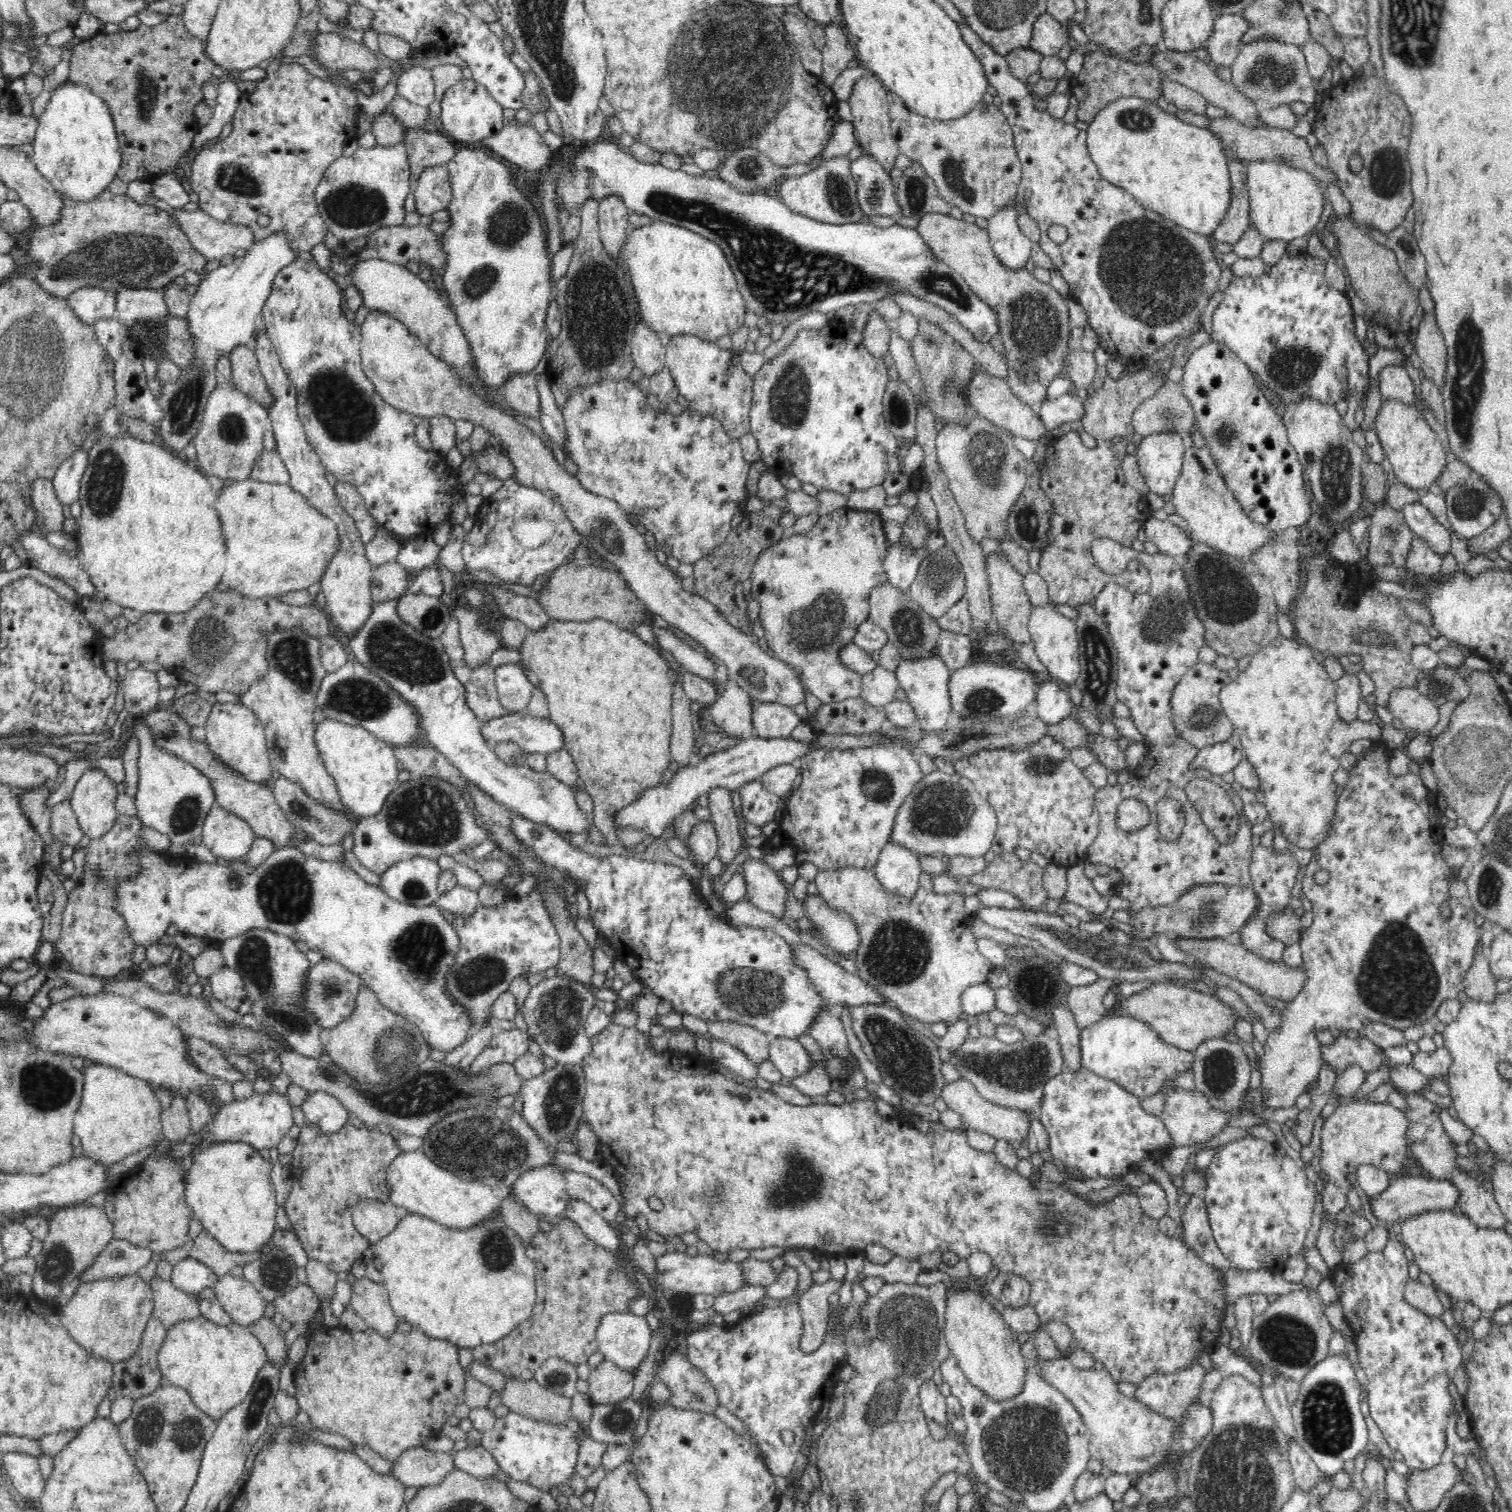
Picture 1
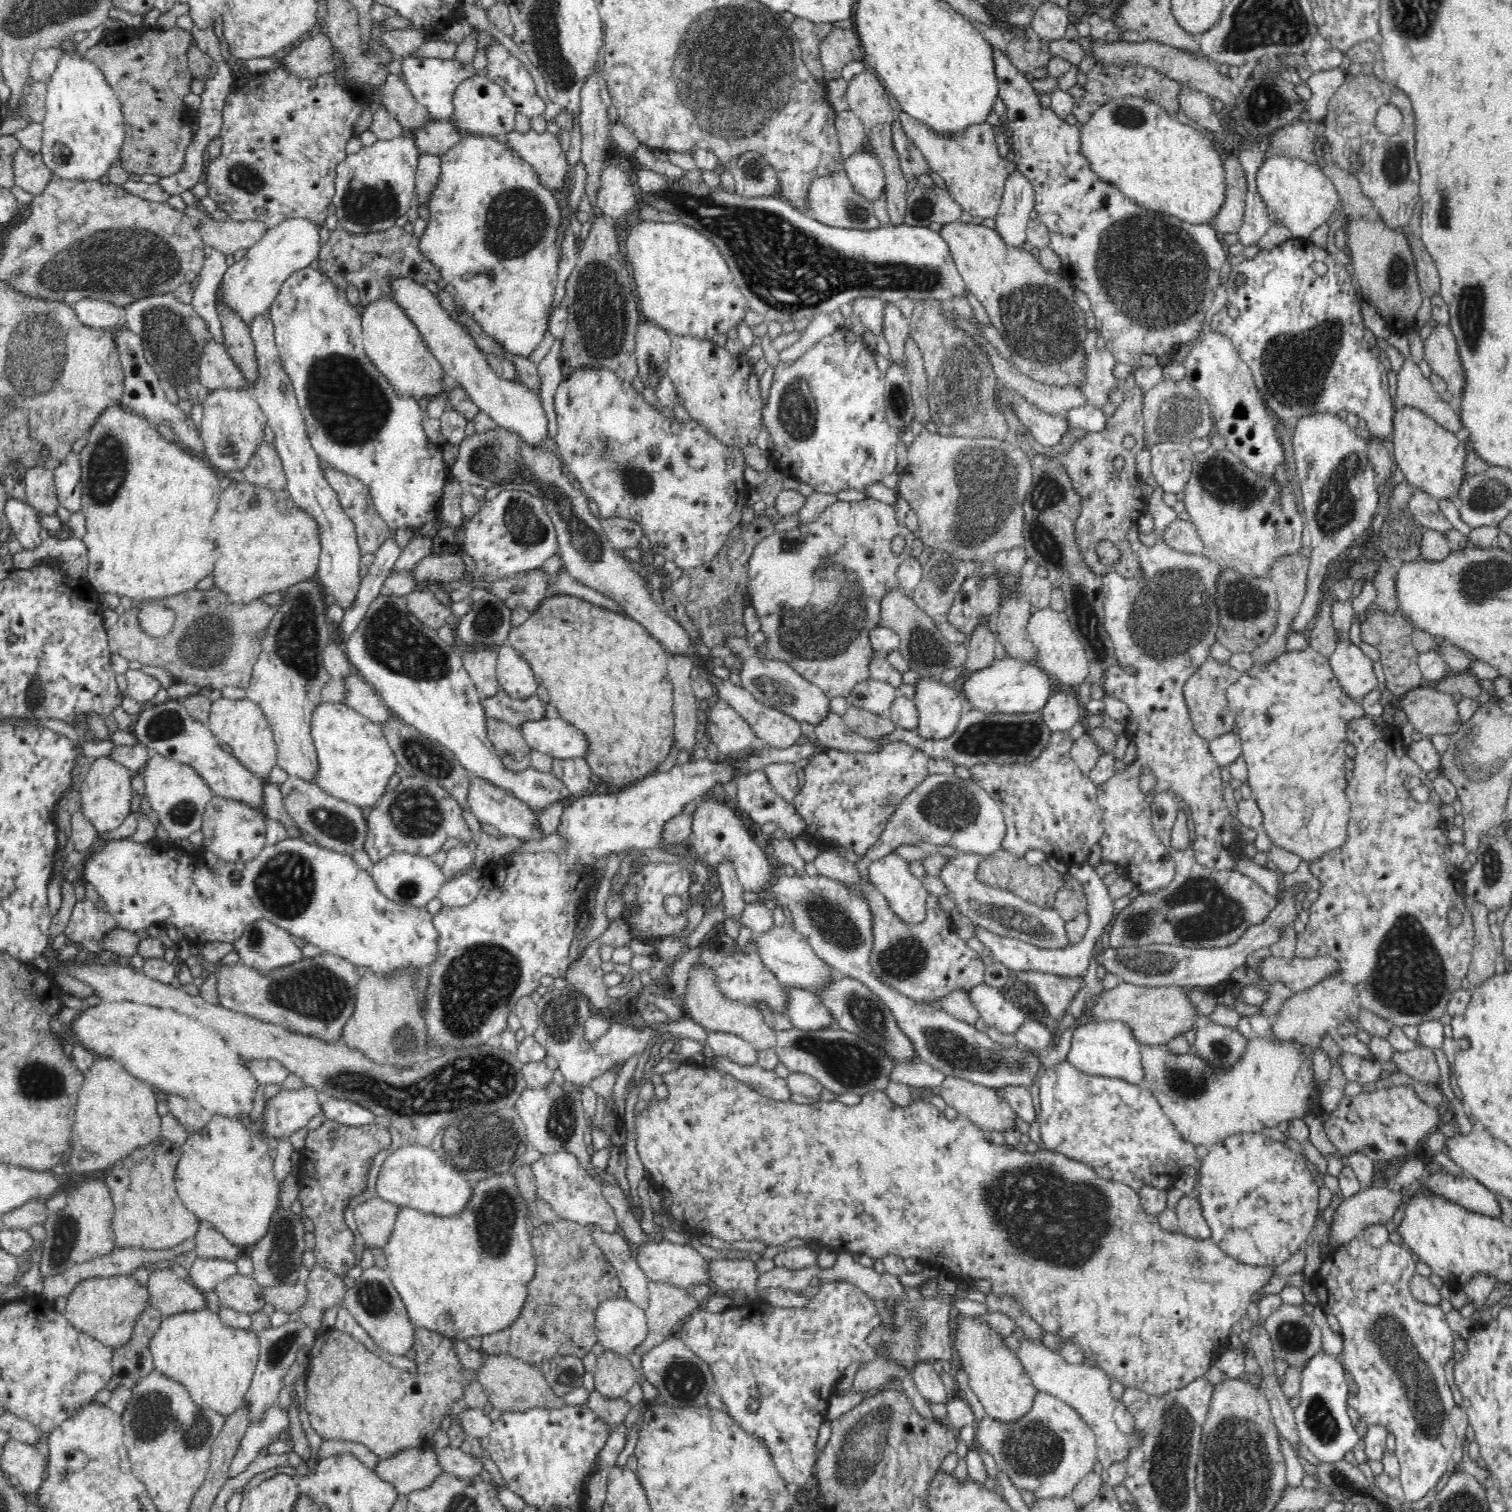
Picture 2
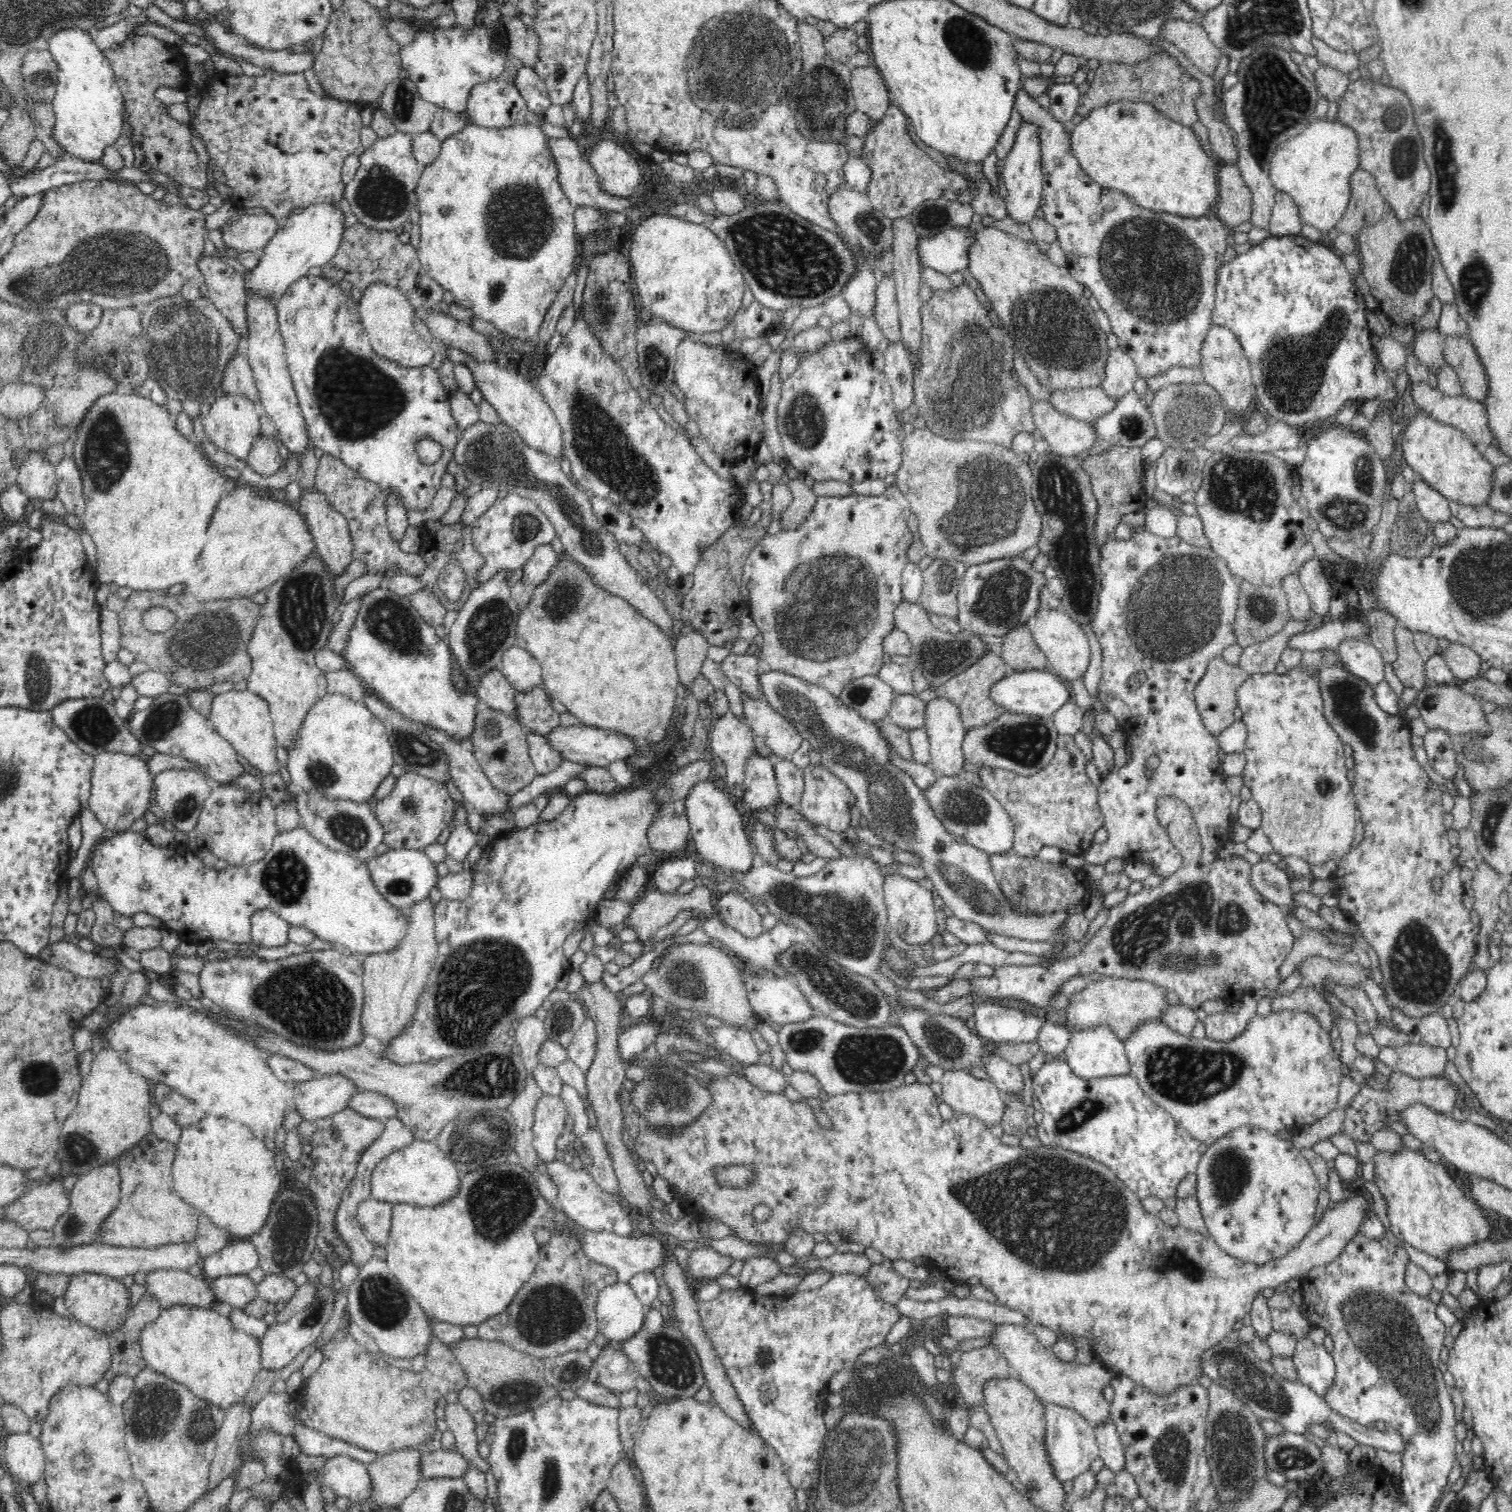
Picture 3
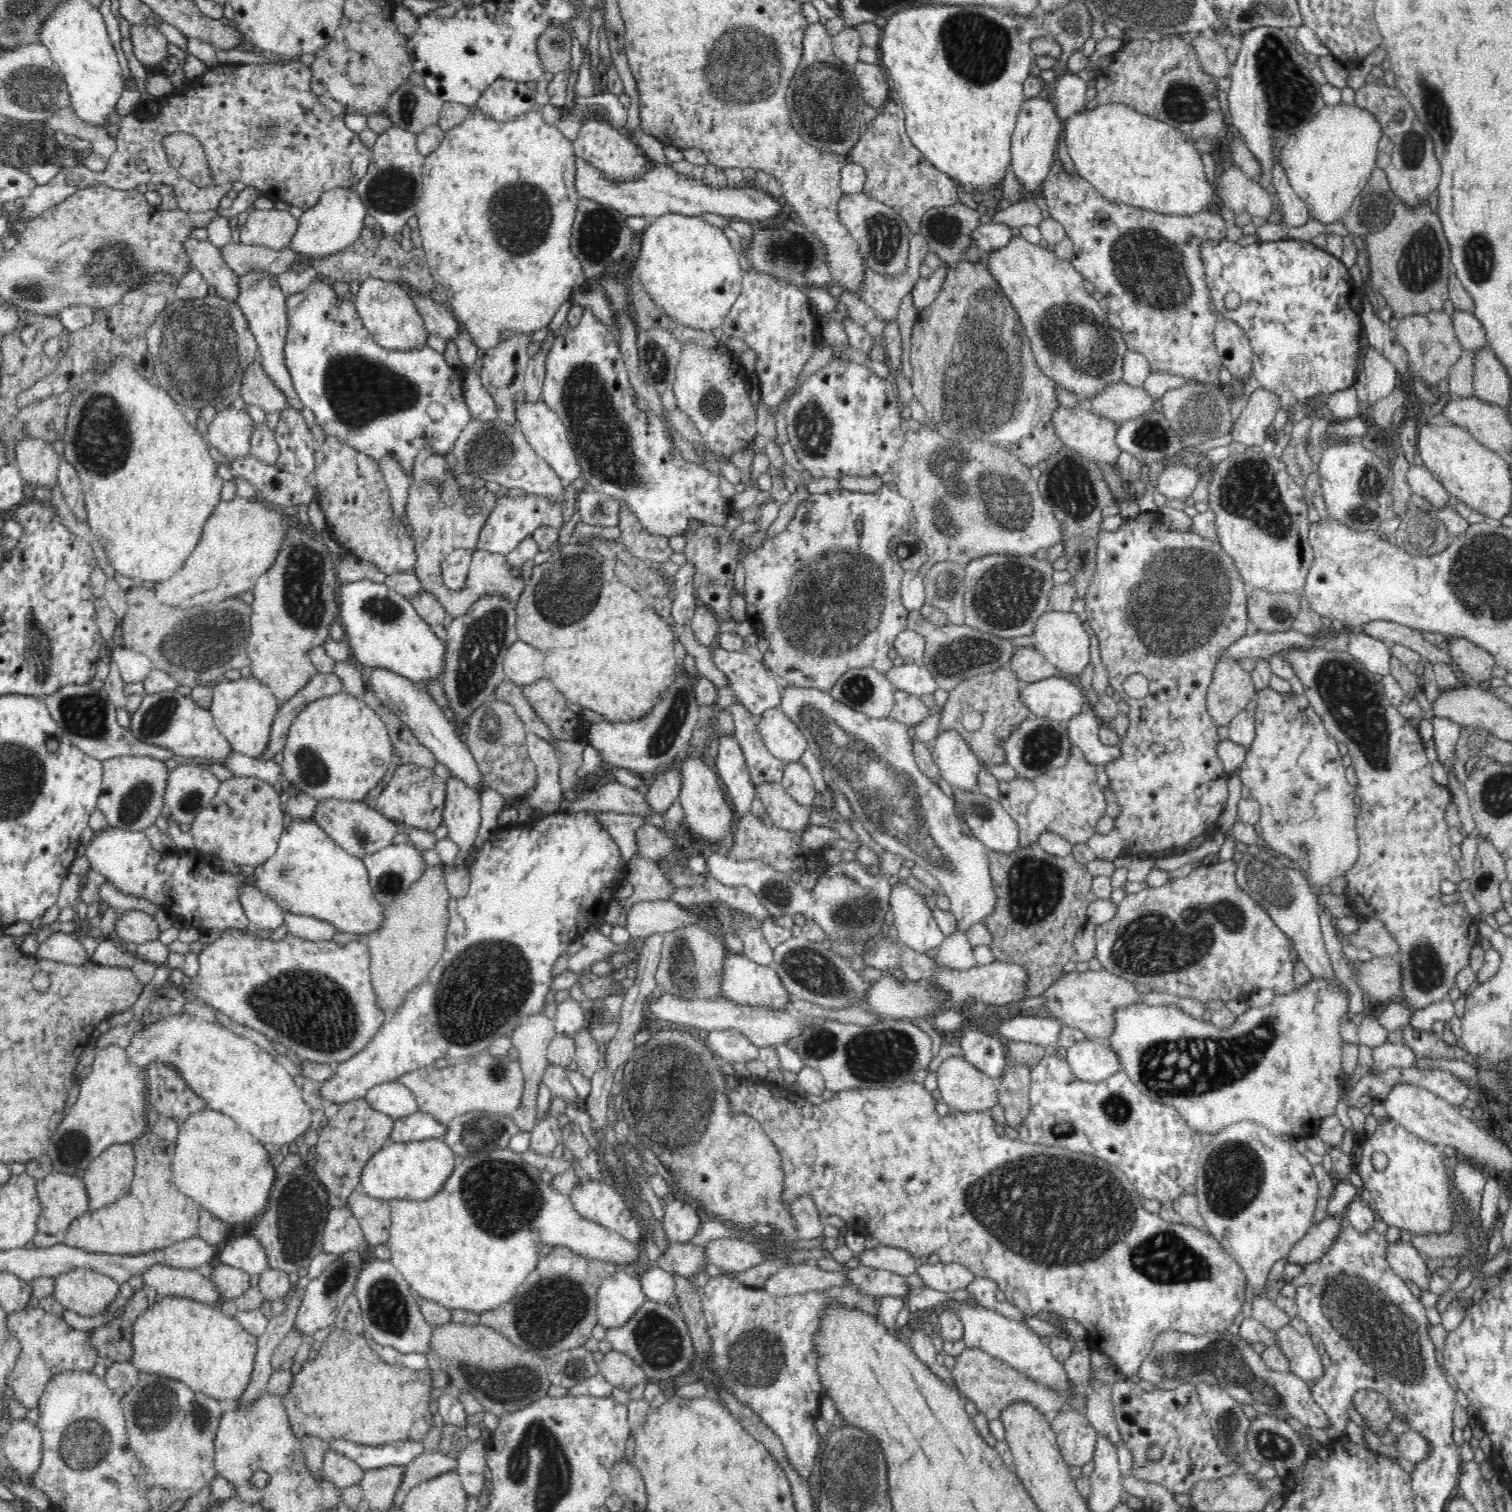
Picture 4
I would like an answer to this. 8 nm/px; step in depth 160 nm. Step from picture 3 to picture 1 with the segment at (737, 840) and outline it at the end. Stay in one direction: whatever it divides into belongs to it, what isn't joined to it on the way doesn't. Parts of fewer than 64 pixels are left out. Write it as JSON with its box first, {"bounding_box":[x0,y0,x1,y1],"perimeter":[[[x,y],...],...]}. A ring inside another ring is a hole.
{"bounding_box":[687,821,788,920],"perimeter":[[[698,821],[698,824],[690,831],[687,848],[690,858],[700,867],[705,867],[717,854],[718,833],[714,829],[714,823],[710,821]],[[760,859],[743,862],[747,898],[755,907],[782,920],[788,884],[770,865]]]}

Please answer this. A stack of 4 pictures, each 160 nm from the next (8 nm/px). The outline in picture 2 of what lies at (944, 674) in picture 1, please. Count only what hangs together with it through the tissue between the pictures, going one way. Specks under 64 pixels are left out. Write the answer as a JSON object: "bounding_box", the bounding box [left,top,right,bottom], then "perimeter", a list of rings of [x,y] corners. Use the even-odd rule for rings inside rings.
{"bounding_box":[915,677,966,740],"perimeter":[[[924,677],[915,685],[915,706],[919,723],[917,732],[926,738],[943,740],[956,730],[966,709],[960,694],[940,678]]]}

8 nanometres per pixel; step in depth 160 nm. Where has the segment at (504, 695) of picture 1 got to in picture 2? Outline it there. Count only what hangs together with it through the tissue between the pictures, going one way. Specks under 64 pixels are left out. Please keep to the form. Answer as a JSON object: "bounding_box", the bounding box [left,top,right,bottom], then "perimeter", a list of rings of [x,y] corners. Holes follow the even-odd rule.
{"bounding_box":[497,644,539,700],"perimeter":[[[508,644],[497,648],[498,683],[511,698],[526,700],[537,694],[539,685],[530,664]]]}

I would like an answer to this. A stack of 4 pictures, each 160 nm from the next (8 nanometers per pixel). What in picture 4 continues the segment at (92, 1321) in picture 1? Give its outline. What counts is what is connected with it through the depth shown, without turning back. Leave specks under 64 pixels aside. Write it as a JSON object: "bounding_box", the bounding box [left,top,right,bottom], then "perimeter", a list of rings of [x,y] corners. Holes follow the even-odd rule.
{"bounding_box":[52,1267,120,1317],"perimeter":[[[82,1267],[54,1279],[52,1295],[63,1308],[88,1317],[106,1311],[120,1288],[110,1276]]]}

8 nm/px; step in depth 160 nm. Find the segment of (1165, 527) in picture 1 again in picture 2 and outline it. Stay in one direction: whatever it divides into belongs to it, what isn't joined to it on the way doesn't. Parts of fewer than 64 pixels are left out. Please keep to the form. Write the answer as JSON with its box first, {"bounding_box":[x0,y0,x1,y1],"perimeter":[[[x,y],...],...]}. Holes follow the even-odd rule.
{"bounding_box":[1159,518,1204,555],"perimeter":[[[1177,518],[1174,522],[1170,522],[1164,534],[1159,535],[1159,539],[1163,544],[1170,545],[1174,550],[1183,553],[1200,555],[1204,548],[1204,543],[1190,520],[1184,521]]]}

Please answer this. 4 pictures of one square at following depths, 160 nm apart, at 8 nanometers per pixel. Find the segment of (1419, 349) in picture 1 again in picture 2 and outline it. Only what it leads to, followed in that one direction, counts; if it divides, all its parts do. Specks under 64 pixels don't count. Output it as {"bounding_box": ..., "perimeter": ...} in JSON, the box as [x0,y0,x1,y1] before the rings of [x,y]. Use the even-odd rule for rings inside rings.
{"bounding_box":[1423,323,1466,396],"perimeter":[[[1438,323],[1423,343],[1424,359],[1430,365],[1432,372],[1448,383],[1450,394],[1462,396],[1466,373],[1452,329],[1446,324]]]}

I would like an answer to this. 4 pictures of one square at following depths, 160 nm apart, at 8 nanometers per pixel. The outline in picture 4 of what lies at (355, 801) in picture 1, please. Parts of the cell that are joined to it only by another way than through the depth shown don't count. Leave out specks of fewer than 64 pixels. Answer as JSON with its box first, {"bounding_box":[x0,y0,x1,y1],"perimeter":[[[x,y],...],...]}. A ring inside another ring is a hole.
{"bounding_box":[282,690,393,801],"perimeter":[[[342,690],[316,702],[310,702],[292,721],[283,748],[282,779],[296,784],[300,788],[299,791],[309,794],[317,801],[328,798],[362,801],[367,799],[368,791],[382,781],[393,755],[393,742],[385,722],[362,698],[346,694]]]}

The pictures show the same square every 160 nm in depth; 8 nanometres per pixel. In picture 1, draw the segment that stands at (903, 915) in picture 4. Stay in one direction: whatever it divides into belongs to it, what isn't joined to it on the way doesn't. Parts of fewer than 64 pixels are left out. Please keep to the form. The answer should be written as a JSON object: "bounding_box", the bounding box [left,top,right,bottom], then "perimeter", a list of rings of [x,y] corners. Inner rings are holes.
{"bounding_box":[872,840,922,898],"perimeter":[[[893,840],[886,843],[872,871],[886,890],[904,898],[914,898],[922,872],[919,854]]]}

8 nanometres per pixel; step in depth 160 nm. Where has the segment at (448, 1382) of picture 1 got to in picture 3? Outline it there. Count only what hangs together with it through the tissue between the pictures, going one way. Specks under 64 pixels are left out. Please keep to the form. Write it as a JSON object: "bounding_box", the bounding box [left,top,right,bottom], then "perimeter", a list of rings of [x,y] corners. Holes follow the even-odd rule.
{"bounding_box":[295,1330,468,1455],"perimeter":[[[346,1330],[336,1331],[328,1344],[321,1348],[323,1360],[317,1371],[302,1384],[295,1396],[297,1420],[334,1439],[342,1439],[358,1448],[387,1455],[398,1449],[415,1449],[424,1440],[432,1438],[436,1428],[434,1409],[438,1400],[448,1393],[462,1394],[468,1387],[466,1373],[451,1348],[446,1348],[433,1334],[425,1351],[425,1365],[419,1372],[406,1371],[403,1365],[388,1363],[382,1353],[369,1353]]]}

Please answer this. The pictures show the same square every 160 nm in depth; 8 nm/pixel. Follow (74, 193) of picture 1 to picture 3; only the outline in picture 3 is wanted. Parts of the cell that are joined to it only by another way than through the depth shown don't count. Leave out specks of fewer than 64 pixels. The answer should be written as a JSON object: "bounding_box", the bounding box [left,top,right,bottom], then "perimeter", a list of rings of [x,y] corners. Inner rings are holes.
{"bounding_box":[49,27,123,164],"perimeter":[[[76,27],[54,31],[49,37],[49,51],[57,64],[58,86],[54,98],[50,102],[54,112],[53,138],[63,146],[66,155],[74,155],[81,162],[96,164],[103,159],[106,147],[112,146],[120,136],[123,124],[123,94],[116,82],[110,61],[104,57],[103,51],[94,43],[88,30]]]}

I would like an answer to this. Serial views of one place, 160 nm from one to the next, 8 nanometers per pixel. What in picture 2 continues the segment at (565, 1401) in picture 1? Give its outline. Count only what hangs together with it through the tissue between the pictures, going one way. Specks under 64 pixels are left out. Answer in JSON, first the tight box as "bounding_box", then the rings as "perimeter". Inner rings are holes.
{"bounding_box":[474,1355,564,1411],"perimeter":[[[486,1355],[474,1378],[482,1384],[488,1401],[501,1411],[524,1411],[532,1407],[561,1407],[564,1402],[550,1388],[539,1367],[510,1355]]]}

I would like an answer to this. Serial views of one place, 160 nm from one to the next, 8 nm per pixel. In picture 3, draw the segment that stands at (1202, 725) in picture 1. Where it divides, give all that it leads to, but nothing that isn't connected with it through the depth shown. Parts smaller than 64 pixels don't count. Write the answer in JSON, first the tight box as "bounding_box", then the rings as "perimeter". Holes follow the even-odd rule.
{"bounding_box":[1194,656,1251,735],"perimeter":[[[1221,656],[1215,657],[1210,662],[1207,672],[1194,688],[1194,699],[1197,710],[1202,717],[1202,722],[1206,729],[1213,735],[1219,735],[1226,730],[1235,720],[1234,710],[1239,708],[1237,693],[1242,683],[1247,682],[1251,678],[1246,670],[1239,666],[1231,666],[1230,662],[1225,662]]]}

